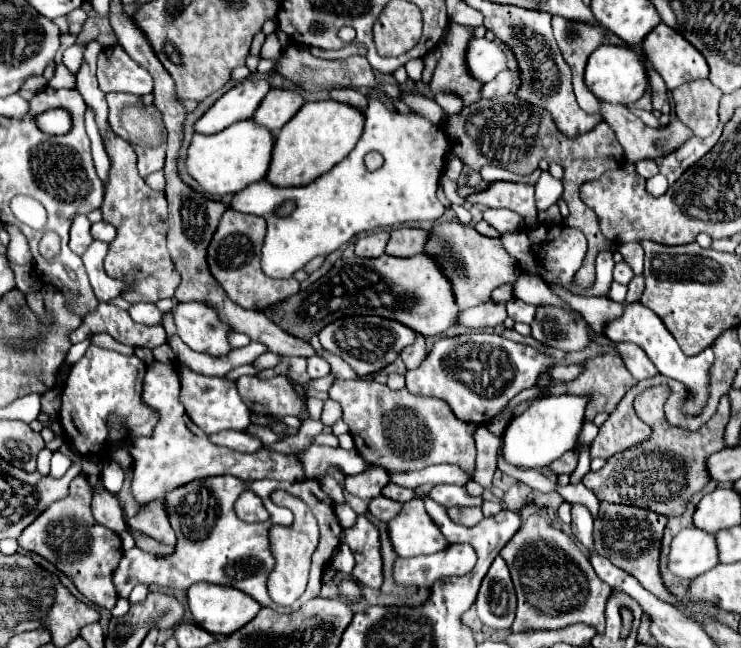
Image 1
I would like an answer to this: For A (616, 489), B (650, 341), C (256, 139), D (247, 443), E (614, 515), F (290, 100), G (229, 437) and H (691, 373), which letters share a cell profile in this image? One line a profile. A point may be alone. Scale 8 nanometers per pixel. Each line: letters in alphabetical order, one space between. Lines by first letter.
A
B H
C
D G
E
F

